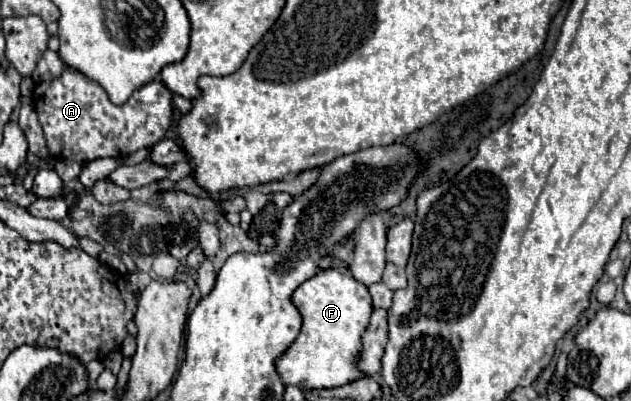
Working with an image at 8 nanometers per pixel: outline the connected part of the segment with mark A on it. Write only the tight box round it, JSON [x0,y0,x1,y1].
[33,67,173,165]

